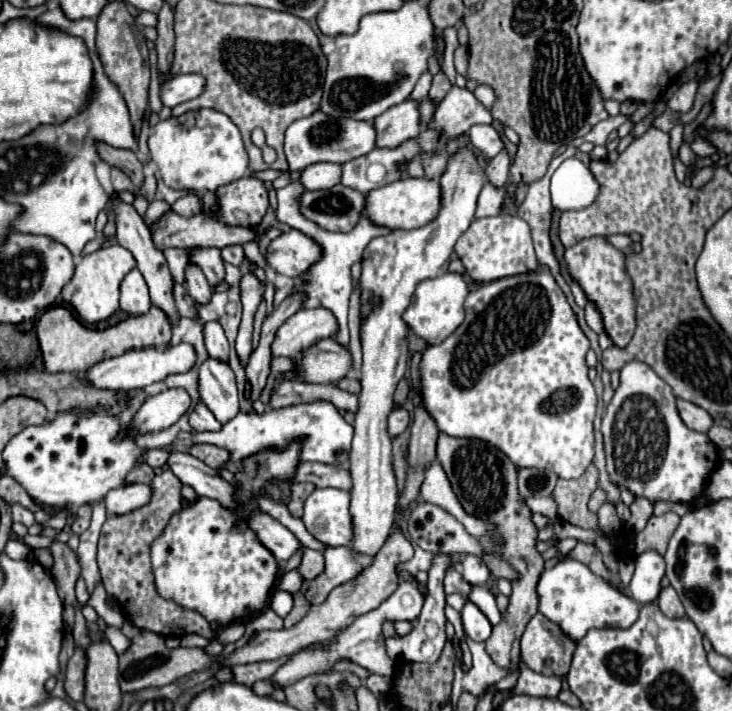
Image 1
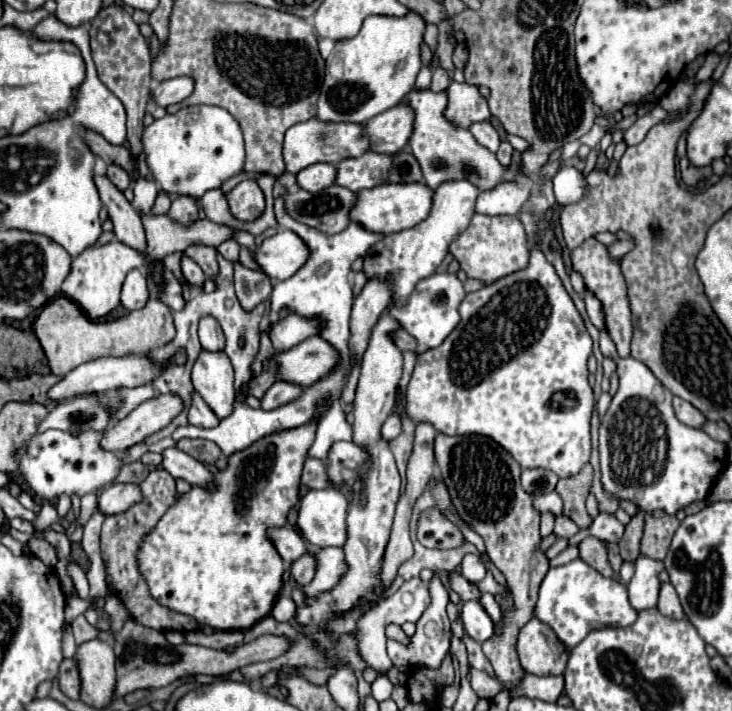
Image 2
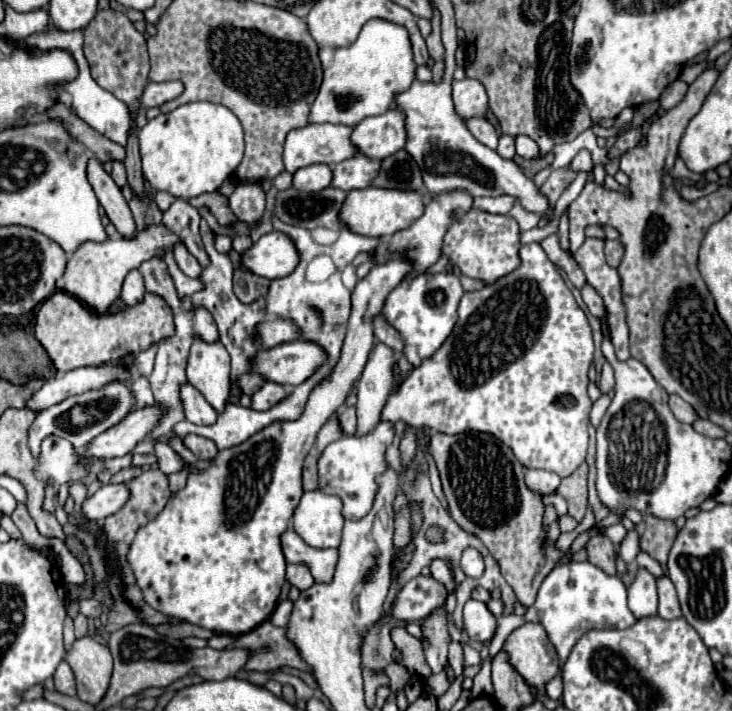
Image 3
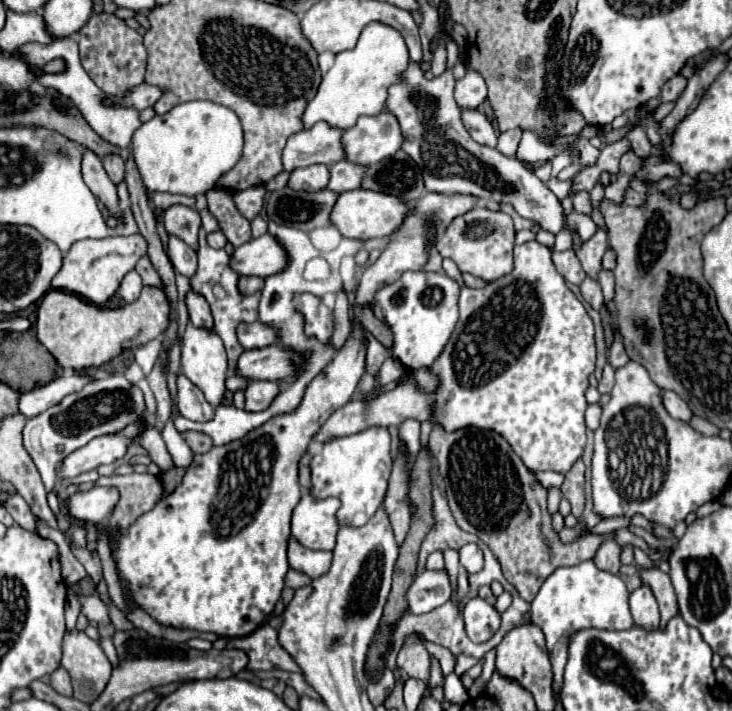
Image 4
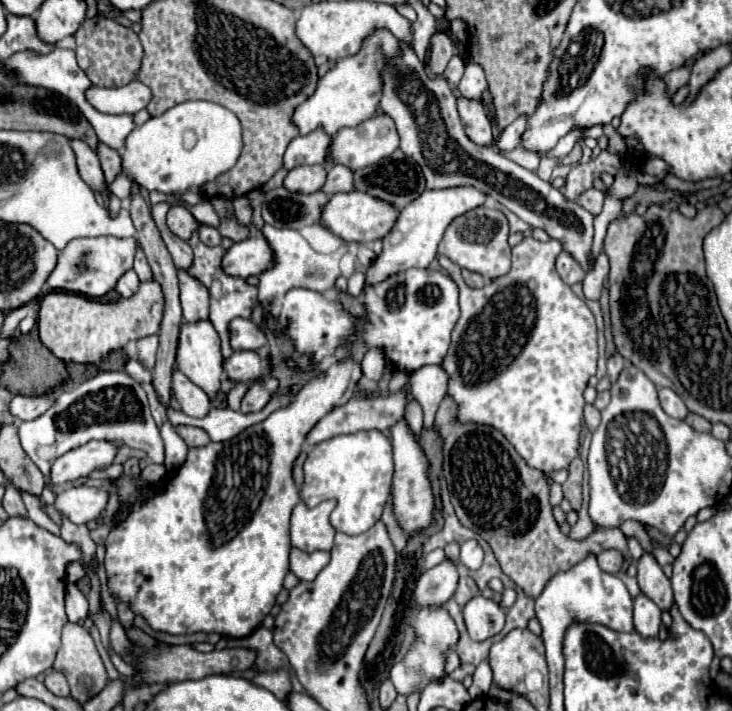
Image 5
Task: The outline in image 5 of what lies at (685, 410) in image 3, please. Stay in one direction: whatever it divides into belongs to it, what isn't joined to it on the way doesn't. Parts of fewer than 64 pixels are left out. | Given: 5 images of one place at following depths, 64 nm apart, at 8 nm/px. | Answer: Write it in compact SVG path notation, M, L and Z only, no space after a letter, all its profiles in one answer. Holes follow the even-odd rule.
M660 388L660 390L658 390L658 396L660 396L660 404L662 404L662 408L664 408L664 412L666 412L668 416L680 418L680 420L686 418L688 408L686 408L686 404L682 402L682 398L680 398L674 390L670 390L670 388Z

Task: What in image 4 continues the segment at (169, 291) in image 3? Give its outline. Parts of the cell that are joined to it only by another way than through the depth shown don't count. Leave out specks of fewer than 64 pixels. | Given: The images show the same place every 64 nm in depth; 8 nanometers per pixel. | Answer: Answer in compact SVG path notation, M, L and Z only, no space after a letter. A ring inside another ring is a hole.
M146 256L136 264L136 270L138 270L138 274L142 276L142 282L144 282L146 286L156 286L156 288L162 288L162 290L164 290L164 282L160 280L156 268L152 266L152 262L150 262Z

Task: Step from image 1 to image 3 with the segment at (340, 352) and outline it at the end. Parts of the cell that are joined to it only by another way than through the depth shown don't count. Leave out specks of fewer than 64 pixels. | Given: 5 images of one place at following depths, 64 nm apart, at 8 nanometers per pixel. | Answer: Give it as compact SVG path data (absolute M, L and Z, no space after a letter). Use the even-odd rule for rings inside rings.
M294 340L292 344L280 344L270 350L260 350L256 354L254 368L272 382L284 386L298 386L306 382L324 362L326 350L308 340Z

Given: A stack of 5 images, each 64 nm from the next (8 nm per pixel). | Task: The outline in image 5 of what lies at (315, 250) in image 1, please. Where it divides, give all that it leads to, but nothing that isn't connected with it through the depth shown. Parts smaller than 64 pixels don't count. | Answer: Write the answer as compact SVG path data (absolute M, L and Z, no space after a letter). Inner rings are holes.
M262 234L250 236L242 242L232 244L224 256L222 266L230 276L260 276L274 266L274 250Z

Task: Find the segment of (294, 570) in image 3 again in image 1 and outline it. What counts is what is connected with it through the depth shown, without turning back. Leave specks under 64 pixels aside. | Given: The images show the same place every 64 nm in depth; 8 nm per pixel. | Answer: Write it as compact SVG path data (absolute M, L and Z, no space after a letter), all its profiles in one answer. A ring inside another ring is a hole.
M306 548L306 550L304 550L302 564L298 566L298 572L302 574L302 578L304 578L304 580L312 580L312 578L316 578L322 570L324 570L324 554Z

